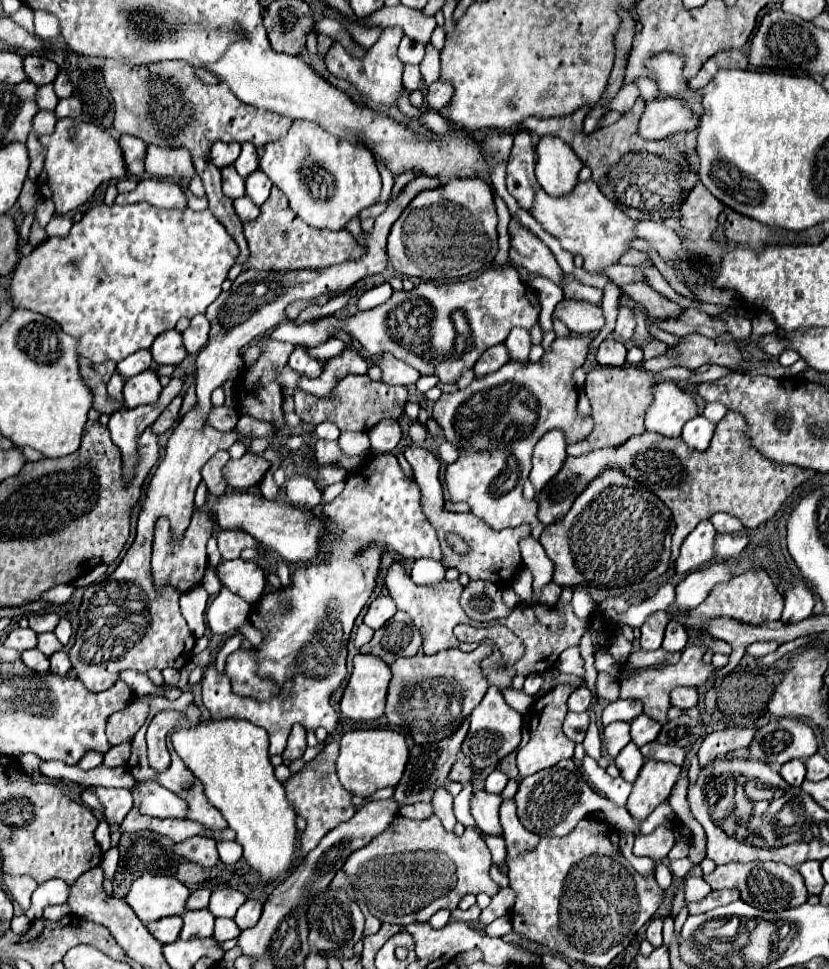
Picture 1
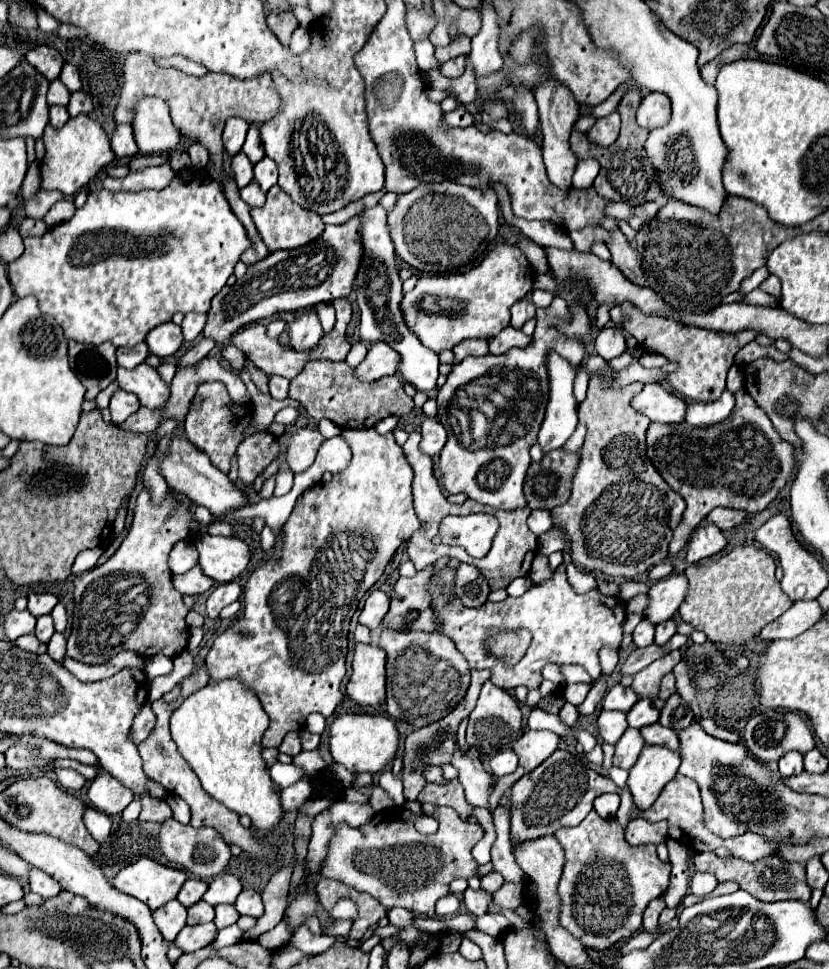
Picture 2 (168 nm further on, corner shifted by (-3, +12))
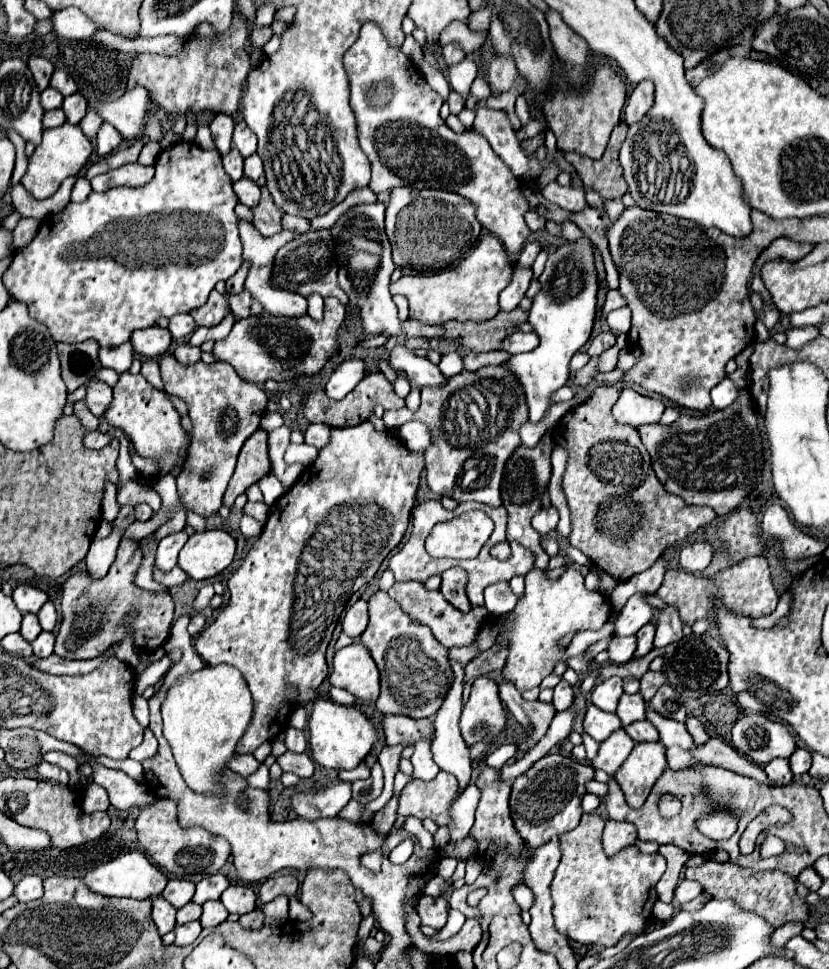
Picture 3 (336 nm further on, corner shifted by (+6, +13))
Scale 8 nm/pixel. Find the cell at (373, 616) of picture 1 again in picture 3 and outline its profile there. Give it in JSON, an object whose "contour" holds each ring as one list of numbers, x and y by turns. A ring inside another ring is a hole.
{"contour":[[357,600,345,614,343,618,343,632,351,638,359,638,367,626,367,602,365,600]]}

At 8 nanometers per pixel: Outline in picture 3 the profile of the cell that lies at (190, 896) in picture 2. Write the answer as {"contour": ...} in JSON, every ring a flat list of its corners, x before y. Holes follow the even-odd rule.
{"contour":[[171,878,161,896,163,896,171,906,181,908,181,906,185,906,187,902,191,902,193,892,195,892,195,884,193,884,193,882,183,880,183,878]]}

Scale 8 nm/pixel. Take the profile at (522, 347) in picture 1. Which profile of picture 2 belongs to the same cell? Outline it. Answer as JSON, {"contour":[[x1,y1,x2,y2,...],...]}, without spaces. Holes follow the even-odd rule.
{"contour":[[524,299,524,301,518,301,514,307,512,307,512,327,514,329,522,329,522,325,530,319,536,317,536,309,532,305,532,301]]}

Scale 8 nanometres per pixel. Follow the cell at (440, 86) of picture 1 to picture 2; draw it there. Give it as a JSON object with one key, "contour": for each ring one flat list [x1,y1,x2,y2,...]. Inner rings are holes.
{"contour":[[456,57,456,59,450,59,450,61,442,63,440,73,444,77,460,77,464,73,464,57]]}

